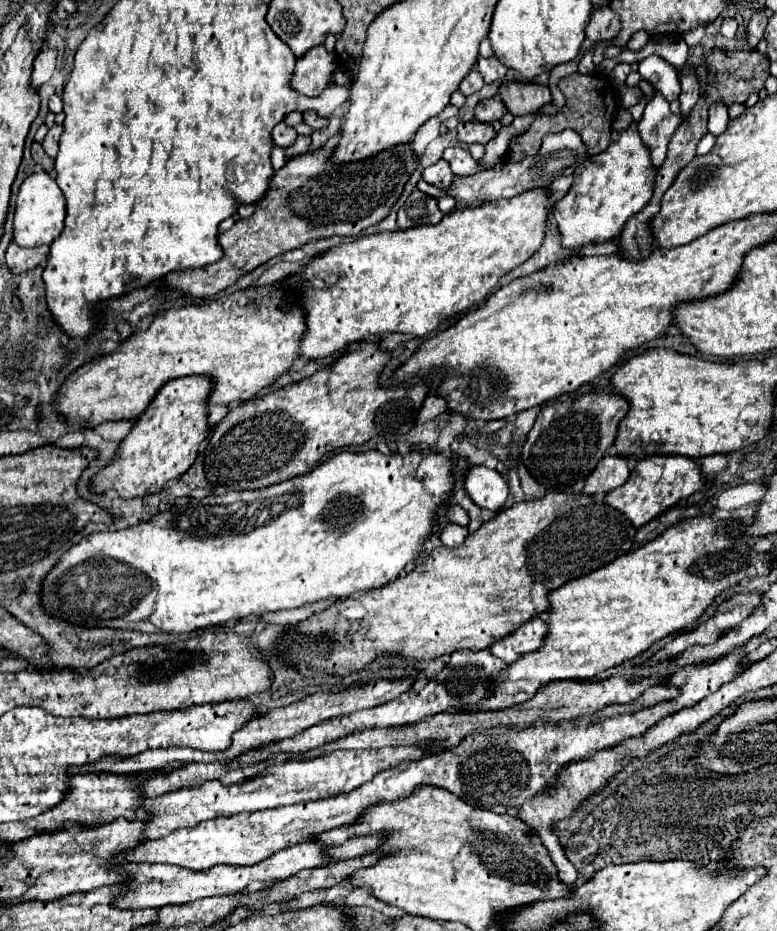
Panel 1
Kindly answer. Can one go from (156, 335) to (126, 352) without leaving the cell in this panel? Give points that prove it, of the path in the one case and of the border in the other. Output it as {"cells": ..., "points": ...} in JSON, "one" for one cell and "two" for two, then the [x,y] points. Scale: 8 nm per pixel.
{"cells":"one","points":[[140,337]]}

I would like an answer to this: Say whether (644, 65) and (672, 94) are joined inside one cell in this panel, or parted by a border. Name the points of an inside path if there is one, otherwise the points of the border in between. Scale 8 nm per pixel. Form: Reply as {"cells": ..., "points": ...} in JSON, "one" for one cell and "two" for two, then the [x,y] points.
{"cells":"one","points":[[665,69]]}

